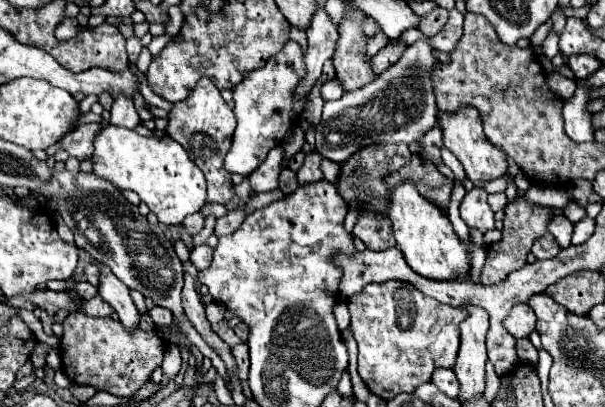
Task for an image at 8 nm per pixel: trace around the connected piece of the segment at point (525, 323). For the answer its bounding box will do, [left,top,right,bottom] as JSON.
[504,304,536,338]

